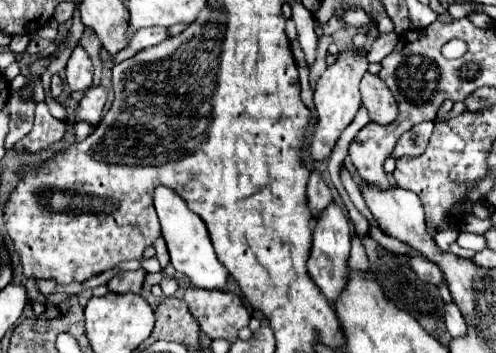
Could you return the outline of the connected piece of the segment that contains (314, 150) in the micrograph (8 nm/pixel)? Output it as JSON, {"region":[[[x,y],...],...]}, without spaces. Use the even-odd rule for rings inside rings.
{"region":[[[346,50],[346,52],[342,52],[338,56],[334,66],[326,68],[326,72],[316,82],[316,88],[314,88],[316,124],[314,124],[314,134],[310,138],[310,144],[308,144],[308,152],[310,152],[310,158],[314,162],[320,162],[320,160],[330,156],[330,152],[334,150],[334,144],[340,138],[342,130],[354,120],[354,116],[356,116],[358,108],[360,108],[360,90],[358,90],[358,84],[360,84],[360,80],[362,80],[366,70],[368,70],[366,52],[362,52],[362,50],[348,52]]]}

